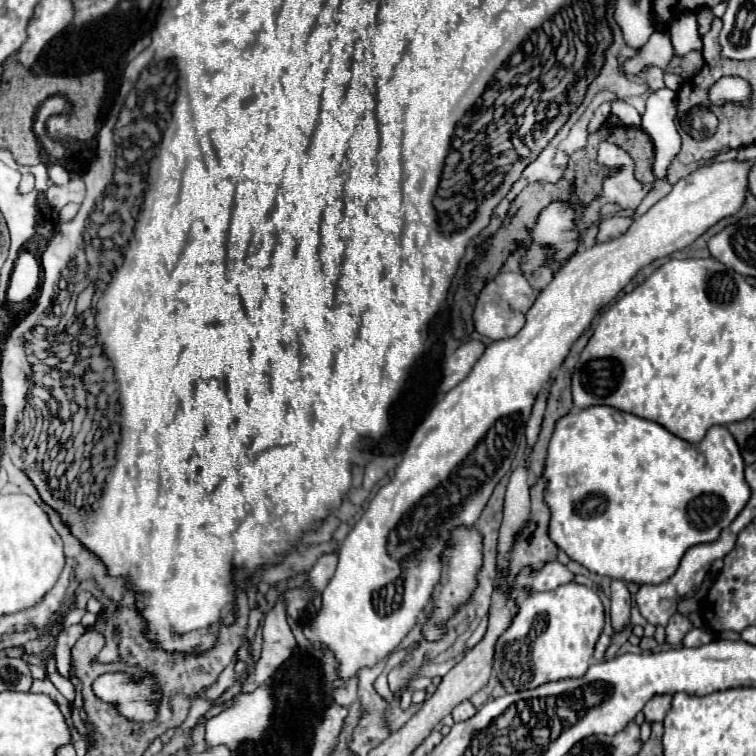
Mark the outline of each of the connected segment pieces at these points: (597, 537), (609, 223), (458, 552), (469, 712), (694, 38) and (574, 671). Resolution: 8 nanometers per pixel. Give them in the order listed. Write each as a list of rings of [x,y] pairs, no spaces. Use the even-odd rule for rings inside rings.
[[[593,405],[587,409],[575,409],[571,413],[567,413],[565,417],[561,417],[555,425],[553,437],[549,441],[547,447],[547,457],[545,457],[545,469],[543,469],[543,477],[547,481],[545,485],[545,503],[551,509],[551,521],[549,521],[549,537],[551,541],[563,549],[569,559],[581,563],[583,567],[587,567],[589,571],[597,573],[597,575],[605,575],[611,579],[621,579],[621,581],[631,581],[637,585],[645,585],[645,583],[663,583],[667,581],[679,567],[681,557],[685,555],[685,551],[693,545],[699,543],[711,543],[719,537],[721,529],[727,527],[737,515],[739,511],[745,507],[745,503],[749,501],[749,485],[745,483],[743,477],[743,459],[741,453],[737,449],[737,443],[733,441],[733,435],[725,429],[725,427],[711,427],[707,431],[707,435],[703,437],[703,441],[699,443],[687,443],[679,437],[675,437],[673,433],[669,433],[665,427],[661,427],[655,421],[647,421],[629,413],[623,413],[619,409],[613,409],[609,405]]]
[[[607,217],[599,223],[599,233],[597,233],[597,243],[605,243],[605,241],[611,241],[619,235],[623,235],[629,225],[631,225],[633,219],[625,219],[625,217]]]
[[[461,527],[461,529],[457,529],[457,531],[453,533],[451,547],[443,553],[445,575],[447,575],[447,579],[443,581],[441,593],[433,597],[433,601],[435,601],[433,621],[429,621],[429,623],[425,625],[425,629],[423,629],[423,635],[425,635],[427,639],[435,641],[435,639],[443,637],[443,633],[445,633],[445,629],[441,627],[443,621],[447,621],[447,619],[453,615],[453,609],[455,609],[457,605],[465,603],[465,601],[471,597],[471,593],[473,593],[475,585],[477,585],[475,577],[477,577],[477,571],[479,571],[479,567],[481,567],[481,559],[483,559],[481,549],[483,549],[483,545],[481,545],[481,535],[479,535],[475,529],[465,529],[465,527]]]
[[[463,701],[463,703],[459,703],[455,709],[453,709],[453,721],[465,721],[465,719],[469,719],[469,717],[473,717],[475,715],[475,707],[469,703],[469,701]]]
[[[681,13],[671,25],[669,25],[669,35],[673,43],[673,51],[677,57],[685,57],[689,51],[701,51],[703,49],[703,39],[697,31],[697,21],[693,13]]]
[[[565,583],[553,591],[531,593],[517,603],[517,613],[507,631],[497,639],[493,675],[507,693],[535,689],[547,681],[583,677],[593,661],[595,643],[605,625],[599,595],[579,583]]]

